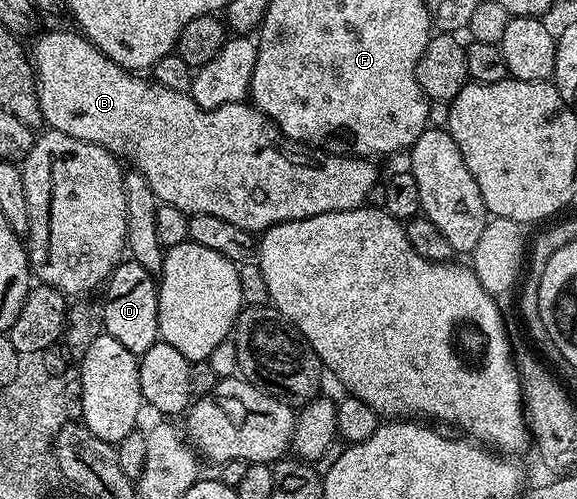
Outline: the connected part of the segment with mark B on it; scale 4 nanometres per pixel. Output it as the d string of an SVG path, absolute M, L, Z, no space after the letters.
M42 32L36 38L37 46L31 49L44 124L50 130L66 133L80 141L93 141L118 158L129 160L133 164L130 166L149 184L160 204L175 207L186 215L215 215L218 219L227 219L227 223L235 223L235 227L264 231L288 221L360 209L366 204L367 191L379 181L373 166L376 164L370 158L326 153L324 149L303 141L280 137L269 116L260 113L252 103L240 101L214 109L201 109L189 93L171 91L148 76L115 64L80 32L72 32Z

